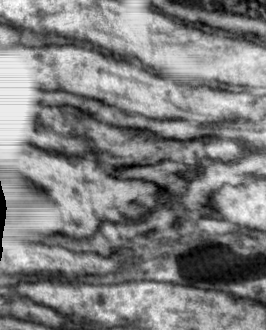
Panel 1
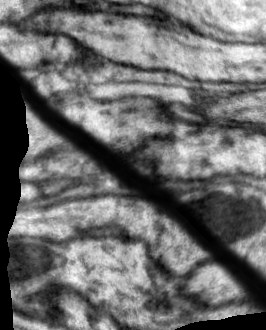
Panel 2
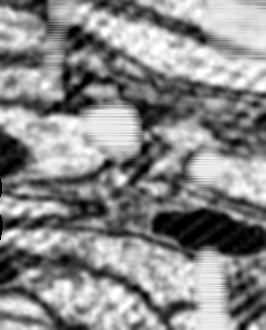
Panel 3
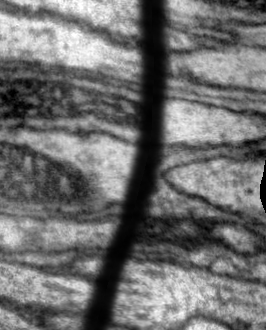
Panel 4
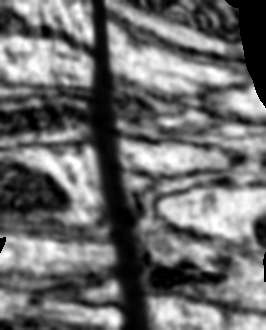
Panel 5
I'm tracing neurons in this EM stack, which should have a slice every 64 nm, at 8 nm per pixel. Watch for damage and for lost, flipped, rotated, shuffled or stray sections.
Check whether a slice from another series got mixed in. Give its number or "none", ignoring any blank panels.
none

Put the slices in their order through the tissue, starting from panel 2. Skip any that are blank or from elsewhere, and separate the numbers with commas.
2, 3, 1, 5, 4

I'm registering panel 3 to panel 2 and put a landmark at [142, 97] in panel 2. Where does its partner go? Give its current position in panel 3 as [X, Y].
[159, 106]

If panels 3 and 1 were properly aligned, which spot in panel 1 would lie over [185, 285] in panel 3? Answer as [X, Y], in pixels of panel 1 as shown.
[190, 322]

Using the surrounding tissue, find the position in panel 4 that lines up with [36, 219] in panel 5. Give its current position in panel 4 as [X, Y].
[36, 206]

